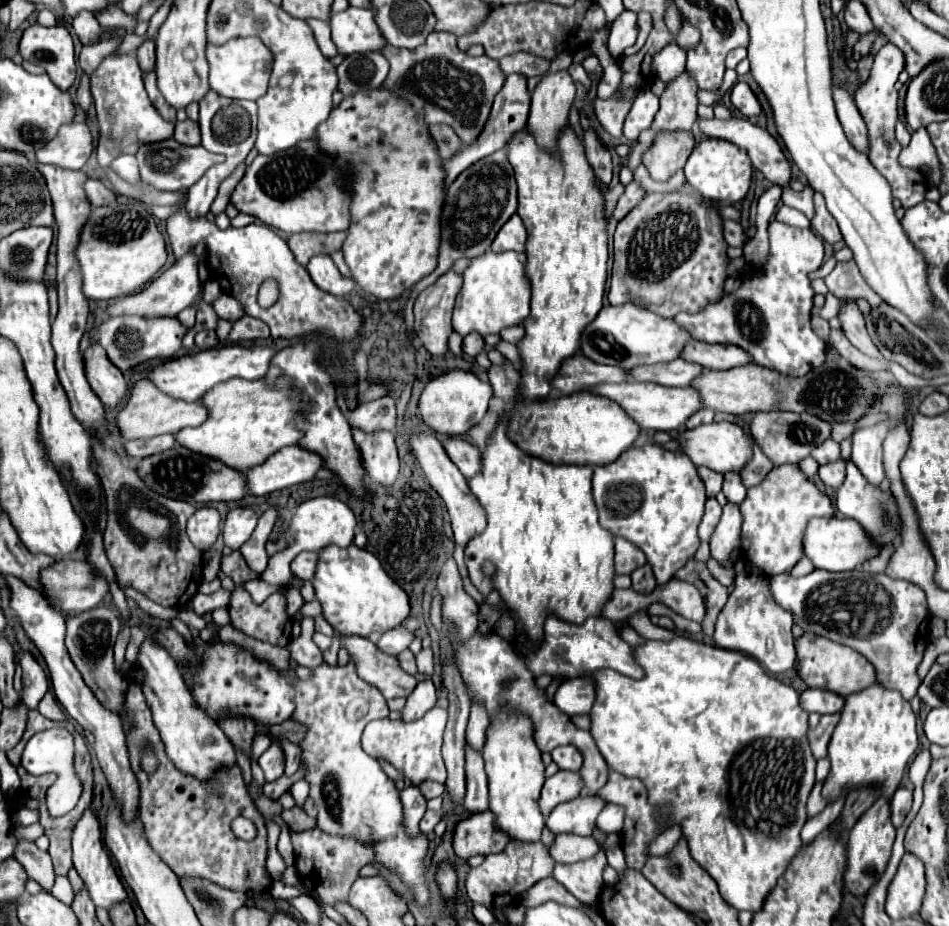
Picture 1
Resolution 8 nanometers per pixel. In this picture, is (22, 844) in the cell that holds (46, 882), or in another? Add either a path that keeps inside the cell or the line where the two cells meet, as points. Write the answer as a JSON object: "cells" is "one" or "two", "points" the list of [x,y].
{"cells":"one","points":[[22,857]]}

